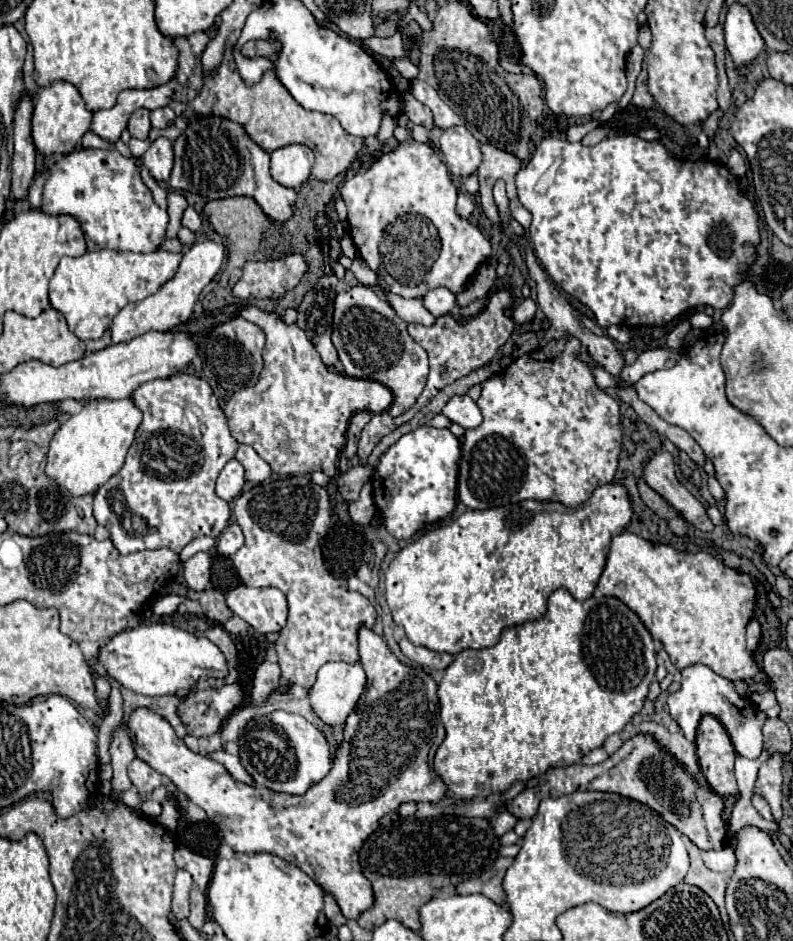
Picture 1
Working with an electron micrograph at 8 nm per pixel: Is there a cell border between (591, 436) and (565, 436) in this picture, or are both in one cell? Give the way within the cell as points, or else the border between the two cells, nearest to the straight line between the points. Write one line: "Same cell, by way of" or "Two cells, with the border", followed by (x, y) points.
Same cell, by way of (587, 443)

